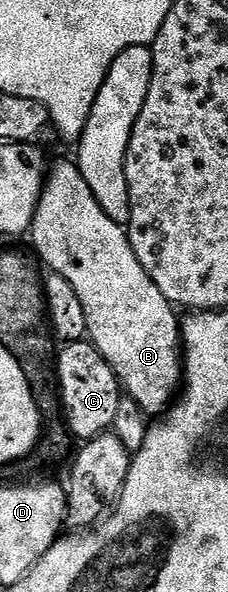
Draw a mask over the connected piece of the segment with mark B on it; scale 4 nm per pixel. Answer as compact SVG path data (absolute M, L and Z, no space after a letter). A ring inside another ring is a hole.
M77 162L58 163L55 167L53 164L49 168L42 184L42 195L38 198L34 219L30 222L28 235L29 238L34 238L34 247L38 250L39 257L50 266L49 270L53 274L64 277L64 281L68 281L68 285L72 285L72 289L76 289L76 297L80 297L80 305L84 305L84 321L86 322L86 333L89 342L94 344L95 349L104 357L104 361L108 361L108 365L114 370L114 376L118 378L121 390L129 398L134 399L139 409L147 416L161 416L173 404L184 382L184 348L182 345L180 315L174 304L166 300L164 293L160 293L160 289L156 289L156 281L152 281L152 277L148 277L148 273L144 273L144 265L140 265L140 261L136 261L136 253L132 253L127 228L121 223L112 221L112 217L108 217L108 213L104 213L104 209L100 209L96 197L92 197L92 189L88 189L88 181L84 181L84 177L80 173Z

